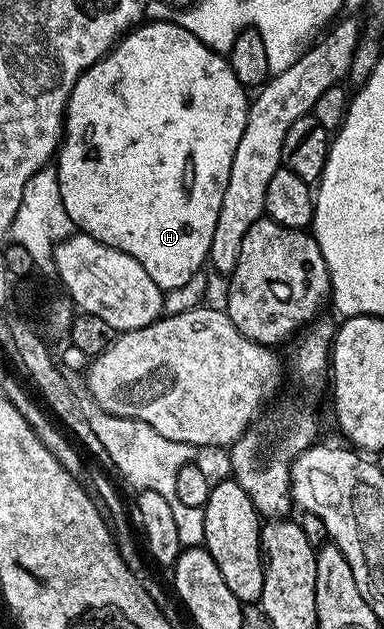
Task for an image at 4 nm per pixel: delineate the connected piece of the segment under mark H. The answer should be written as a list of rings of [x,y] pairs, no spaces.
[[[142,22],[121,36],[103,58],[90,65],[75,81],[69,104],[65,106],[65,130],[60,148],[55,156],[59,192],[63,206],[77,229],[116,251],[127,253],[147,269],[151,281],[168,293],[187,285],[206,266],[211,236],[215,234],[215,221],[219,221],[219,205],[223,205],[223,193],[231,177],[231,161],[235,161],[235,149],[239,149],[239,137],[247,125],[250,96],[235,77],[228,58],[220,51],[213,51],[195,33],[187,33],[174,23]]]

